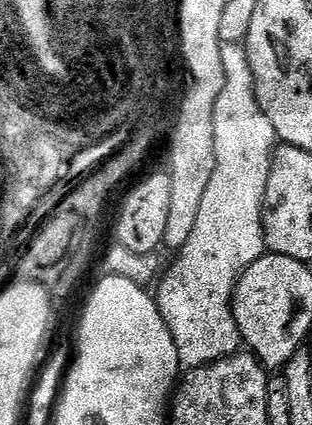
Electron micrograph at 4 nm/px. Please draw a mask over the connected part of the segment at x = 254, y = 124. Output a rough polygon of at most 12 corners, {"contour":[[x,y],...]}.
{"contour":[[223,44],[216,170],[156,284],[186,370],[244,341],[234,287],[268,252],[274,127]]}

